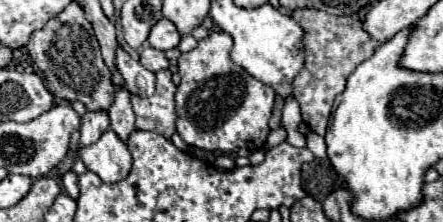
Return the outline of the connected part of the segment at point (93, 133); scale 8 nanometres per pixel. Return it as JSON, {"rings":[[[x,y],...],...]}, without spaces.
{"rings":[[[87,111],[83,117],[83,125],[79,129],[81,137],[79,143],[73,147],[75,155],[79,155],[79,151],[87,145],[93,145],[105,131],[109,129],[109,115],[107,113],[91,113]]]}

